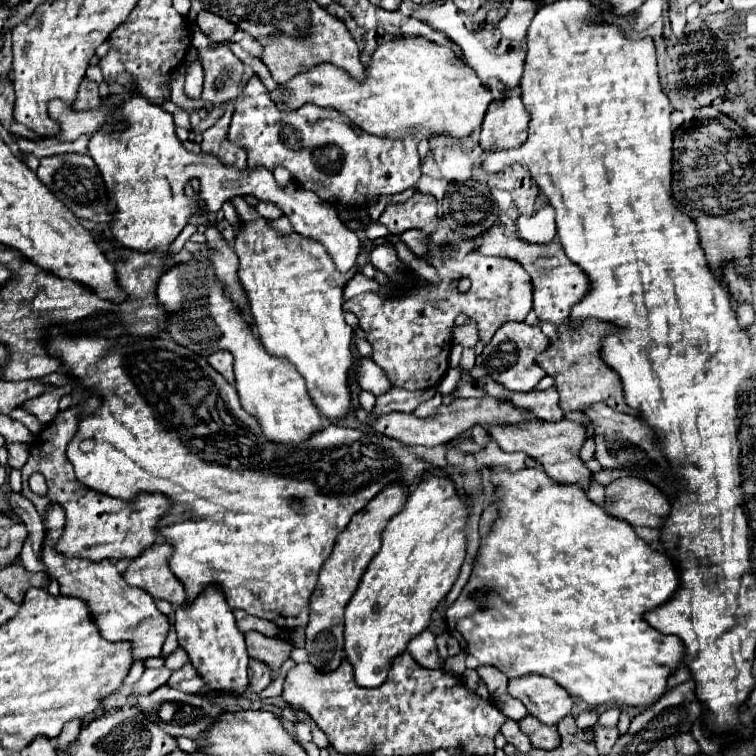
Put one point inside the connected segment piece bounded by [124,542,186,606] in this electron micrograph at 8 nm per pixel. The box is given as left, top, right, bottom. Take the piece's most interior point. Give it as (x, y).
(151, 571)

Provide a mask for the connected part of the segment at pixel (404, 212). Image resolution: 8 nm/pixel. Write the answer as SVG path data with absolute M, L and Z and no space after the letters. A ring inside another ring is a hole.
M416 192L410 200L402 204L390 204L380 216L380 222L390 234L400 234L404 230L416 228L426 234L436 232L436 198L430 194Z

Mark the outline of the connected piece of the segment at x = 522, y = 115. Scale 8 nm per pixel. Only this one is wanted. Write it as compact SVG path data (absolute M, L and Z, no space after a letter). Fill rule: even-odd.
M520 88L508 90L504 96L494 98L480 132L480 140L490 140L490 144L484 144L484 150L520 148L528 136L528 122L530 114L522 104Z

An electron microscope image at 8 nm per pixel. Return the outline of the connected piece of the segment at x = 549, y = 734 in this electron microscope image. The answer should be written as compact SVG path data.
M526 716L518 724L520 724L520 730L530 738L534 748L540 748L540 750L558 748L560 736L558 736L556 726L546 726L540 720L534 720L534 716Z

